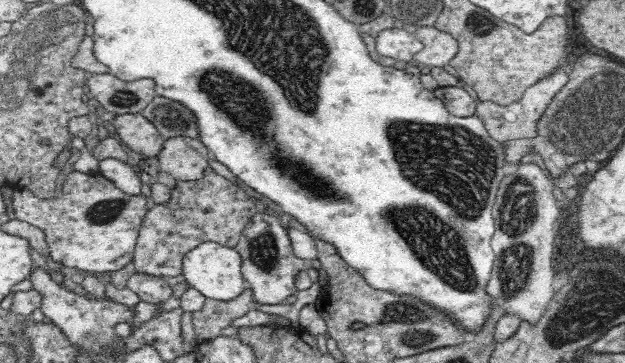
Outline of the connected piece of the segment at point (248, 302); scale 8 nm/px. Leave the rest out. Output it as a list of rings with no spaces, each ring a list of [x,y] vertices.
[[[246,286],[244,290],[231,301],[217,301],[213,298],[205,300],[202,310],[193,312],[193,325],[199,343],[214,340],[222,334],[222,330],[231,326],[234,319],[244,316],[254,310],[252,291]]]

